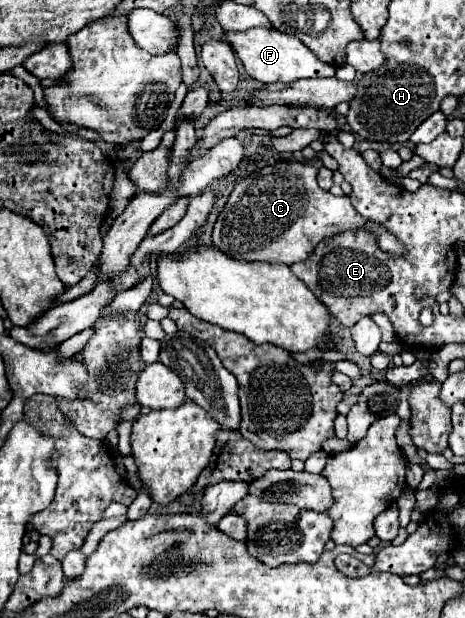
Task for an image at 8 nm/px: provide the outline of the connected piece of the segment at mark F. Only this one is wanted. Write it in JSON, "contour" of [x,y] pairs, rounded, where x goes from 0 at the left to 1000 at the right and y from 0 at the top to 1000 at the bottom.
{"contour":[[[538,45],[525,52],[482,52],[482,65],[503,78],[538,126],[563,136],[632,133],[645,126],[718,123],[718,107],[688,100],[637,58],[619,58],[589,45]]]}

